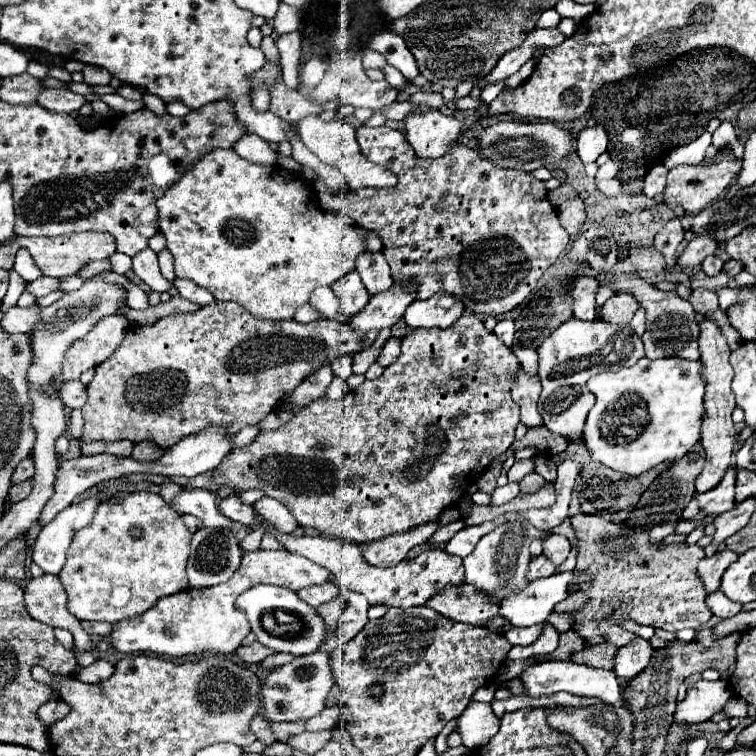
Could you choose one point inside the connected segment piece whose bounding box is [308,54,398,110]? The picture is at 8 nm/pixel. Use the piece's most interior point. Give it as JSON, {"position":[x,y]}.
{"position":[346,80]}

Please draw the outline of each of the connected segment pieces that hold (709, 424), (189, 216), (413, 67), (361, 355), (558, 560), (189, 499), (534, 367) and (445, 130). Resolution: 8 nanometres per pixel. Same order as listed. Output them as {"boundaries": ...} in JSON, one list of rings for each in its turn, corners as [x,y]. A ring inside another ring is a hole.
{"boundaries":[[[[706,316],[706,320],[700,324],[700,352],[702,352],[702,364],[704,364],[704,380],[706,380],[706,396],[704,396],[704,406],[706,406],[706,416],[702,424],[702,448],[706,452],[706,466],[702,474],[696,478],[696,492],[706,492],[712,490],[714,486],[720,484],[724,478],[726,470],[730,468],[732,462],[732,452],[736,444],[736,430],[732,422],[732,410],[736,408],[730,382],[734,378],[734,370],[730,366],[730,350],[726,344],[726,338],[722,336],[718,324]]],[[[214,150],[206,156],[202,156],[184,176],[180,182],[176,182],[172,188],[168,188],[168,192],[156,200],[158,204],[158,210],[160,210],[160,232],[166,236],[168,240],[168,250],[172,252],[174,256],[174,270],[176,270],[176,276],[178,278],[186,278],[186,280],[192,280],[196,282],[198,286],[210,290],[218,300],[230,300],[230,302],[236,302],[240,306],[244,306],[254,318],[260,318],[260,320],[292,320],[294,312],[308,302],[308,296],[314,288],[318,286],[330,286],[332,282],[336,282],[340,276],[348,274],[354,270],[354,260],[360,252],[364,252],[364,234],[366,230],[356,226],[356,222],[352,222],[346,214],[338,214],[338,212],[324,212],[318,204],[318,198],[316,198],[316,192],[310,192],[314,190],[310,184],[306,186],[304,178],[298,176],[298,174],[292,174],[292,172],[286,172],[282,170],[280,166],[258,166],[258,164],[252,164],[244,158],[240,158],[234,150]]],[[[392,30],[378,32],[376,36],[372,36],[372,44],[368,44],[368,46],[372,50],[378,50],[380,54],[384,54],[388,64],[398,68],[404,74],[404,78],[414,80],[420,74],[418,64],[416,64],[412,52],[404,44],[404,40],[400,36],[396,36]]],[[[388,328],[388,330],[380,330],[380,334],[378,334],[378,338],[372,342],[372,346],[368,346],[366,350],[354,354],[354,368],[352,368],[354,374],[366,373],[368,368],[376,362],[376,356],[378,356],[380,348],[384,346],[384,342],[386,342],[390,336],[392,336],[390,328]]],[[[550,534],[548,540],[544,542],[544,556],[550,558],[550,562],[560,568],[560,564],[568,558],[570,552],[570,542],[566,536],[558,536],[558,534]]],[[[180,488],[180,492],[170,502],[170,506],[178,514],[194,514],[194,516],[198,516],[204,526],[228,528],[228,530],[236,532],[234,522],[218,512],[216,498],[214,498],[214,494],[210,490],[198,490],[198,488],[186,490],[186,488]]],[[[512,348],[514,356],[520,360],[522,368],[536,374],[538,372],[538,360],[536,360],[536,350],[530,350],[530,348]]],[[[418,104],[418,108],[404,118],[404,126],[406,138],[420,158],[438,158],[458,140],[462,122],[426,104]]]]}

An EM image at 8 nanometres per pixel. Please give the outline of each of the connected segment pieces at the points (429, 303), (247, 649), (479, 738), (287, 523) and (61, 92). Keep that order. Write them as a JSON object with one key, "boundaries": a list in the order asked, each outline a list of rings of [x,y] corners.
{"boundaries":[[[[436,292],[428,300],[414,300],[404,312],[410,328],[450,328],[464,312],[464,304],[446,292]]],[[[254,642],[250,646],[240,646],[236,652],[234,652],[242,662],[246,664],[258,664],[262,662],[266,656],[274,654],[274,652],[268,652],[268,648],[264,648],[260,642]]],[[[472,700],[466,710],[456,718],[456,732],[462,736],[466,748],[484,746],[500,728],[500,720],[494,716],[490,702]]],[[[262,496],[262,498],[254,504],[254,508],[256,508],[256,512],[258,512],[260,516],[264,516],[266,522],[270,522],[276,530],[280,530],[280,532],[284,532],[284,534],[290,534],[290,532],[294,532],[294,530],[298,528],[296,518],[288,512],[288,508],[286,508],[282,502],[278,502],[278,500],[274,500],[274,498]]],[[[46,88],[40,94],[38,104],[52,112],[74,112],[86,104],[86,98],[68,88]]]]}

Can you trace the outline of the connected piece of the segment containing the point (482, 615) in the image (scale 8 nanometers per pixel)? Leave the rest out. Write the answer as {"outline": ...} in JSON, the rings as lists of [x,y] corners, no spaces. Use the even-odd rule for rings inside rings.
{"outline":[[[448,584],[440,592],[434,592],[424,606],[456,622],[468,622],[474,626],[482,626],[486,620],[498,614],[496,600],[484,600],[484,596],[476,596],[470,584]]]}

